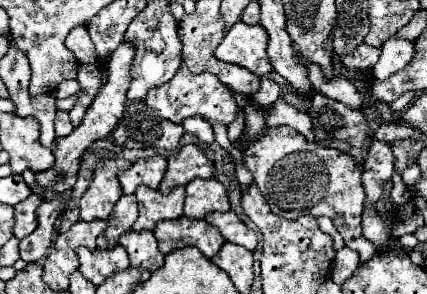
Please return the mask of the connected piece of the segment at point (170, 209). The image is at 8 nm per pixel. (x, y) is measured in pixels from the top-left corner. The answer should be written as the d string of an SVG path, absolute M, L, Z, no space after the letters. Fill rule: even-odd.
M148 186L136 188L134 194L138 198L138 208L140 208L140 216L134 224L134 230L154 230L156 222L182 216L182 202L184 202L182 186L176 186L168 196Z

